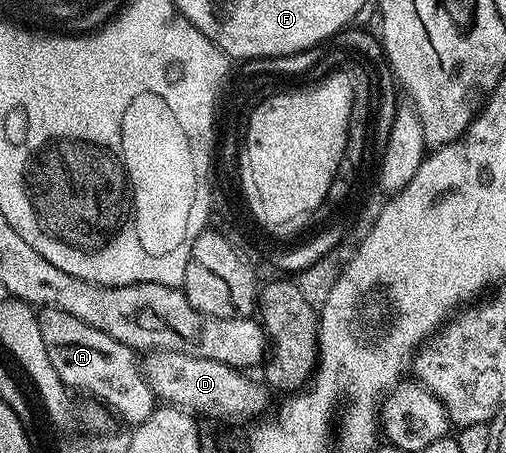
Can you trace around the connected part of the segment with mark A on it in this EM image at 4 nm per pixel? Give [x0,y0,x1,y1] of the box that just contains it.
[38,307,156,425]

